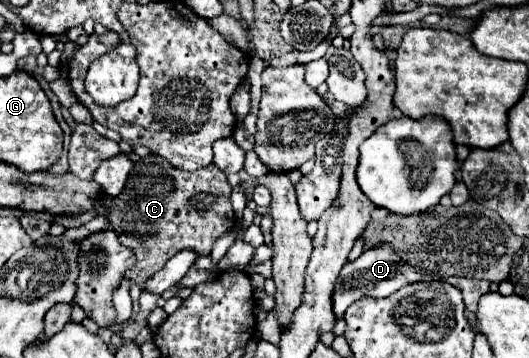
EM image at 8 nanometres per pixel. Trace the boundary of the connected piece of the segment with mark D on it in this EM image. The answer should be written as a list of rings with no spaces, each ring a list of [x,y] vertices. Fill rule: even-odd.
[[[378,243],[376,247],[366,249],[356,261],[350,261],[342,267],[334,293],[332,293],[334,315],[336,315],[336,319],[342,319],[346,309],[362,297],[388,297],[410,283],[432,281],[432,279],[436,279],[436,275],[432,275],[428,269],[424,269],[420,265],[410,265],[408,261],[404,261],[390,243]]]

